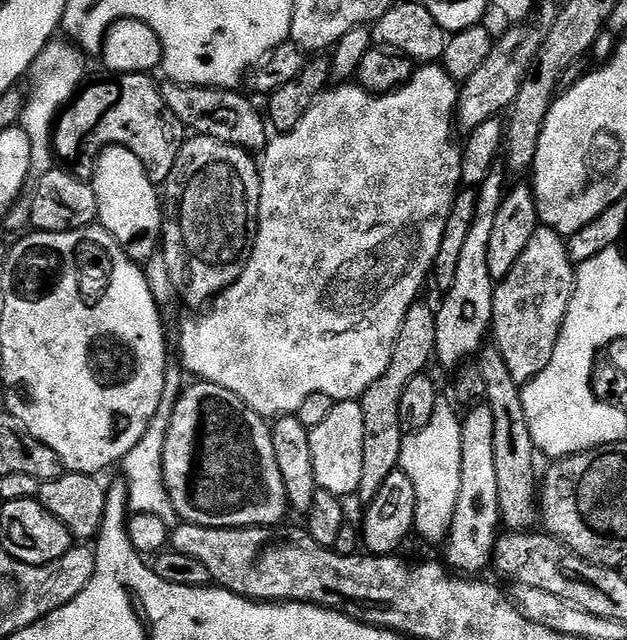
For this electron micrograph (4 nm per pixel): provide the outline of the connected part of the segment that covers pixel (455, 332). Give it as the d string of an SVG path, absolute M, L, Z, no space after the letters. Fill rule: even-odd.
M496 165L489 173L489 177L485 177L485 181L477 188L477 213L473 217L473 225L469 225L469 237L465 237L465 246L461 248L457 277L453 277L453 285L442 296L443 304L438 304L435 313L436 360L447 367L460 366L472 358L482 348L485 341L483 339L490 330L497 283L489 273L489 236L493 233L493 224L497 221L497 209L501 209L501 201L508 186L506 177L508 178L504 168Z

